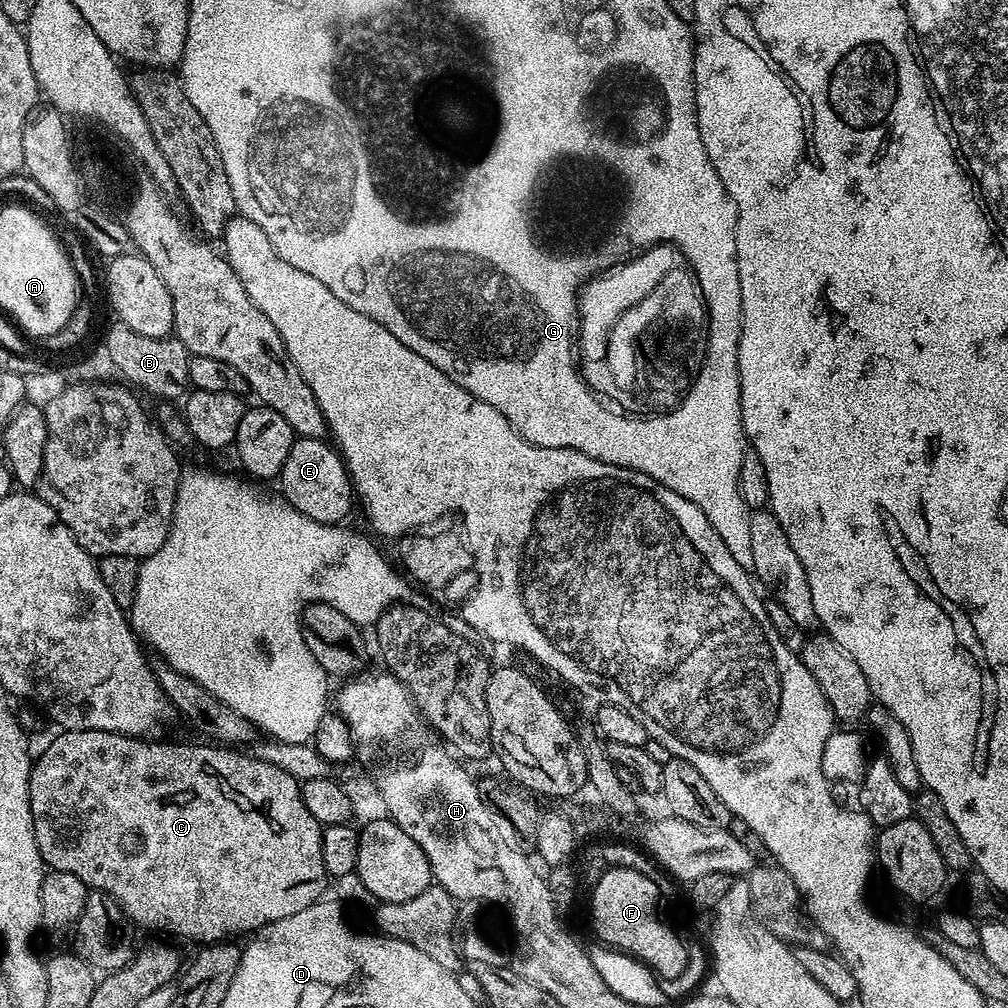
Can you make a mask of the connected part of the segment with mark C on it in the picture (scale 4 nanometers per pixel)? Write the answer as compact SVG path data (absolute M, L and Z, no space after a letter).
M64 730L59 734L61 736L54 737L45 746L44 753L41 756L35 757L30 774L30 814L34 814L34 838L38 838L38 850L42 854L45 865L51 871L74 874L78 878L82 878L82 882L88 885L89 889L104 892L110 898L114 898L118 902L118 906L128 915L133 925L140 927L141 924L142 927L149 928L152 932L169 932L170 935L181 936L184 940L197 940L197 945L205 946L215 944L217 941L236 938L239 932L255 934L270 922L278 922L278 918L290 918L290 914L298 914L298 910L306 910L306 906L318 903L325 895L324 887L328 883L330 884L330 877L322 858L324 828L314 818L314 814L310 814L310 810L306 810L306 802L302 802L301 781L294 779L290 774L286 774L286 770L278 770L278 766L274 766L270 762L262 762L257 756L253 756L247 751L237 750L232 746L213 746L208 742L200 742L204 744L159 744L156 738L123 736L117 732L103 732L102 730Z

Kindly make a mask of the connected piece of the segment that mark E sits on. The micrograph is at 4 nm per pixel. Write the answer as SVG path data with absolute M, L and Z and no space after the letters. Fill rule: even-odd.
M305 436L293 439L290 454L286 454L286 466L282 466L278 477L279 484L279 491L284 499L294 505L299 512L306 514L306 518L314 518L314 522L343 525L347 521L344 519L352 512L352 504L354 508L352 479L348 476L348 467L344 465L344 459L340 457L339 451L327 439L315 440Z

